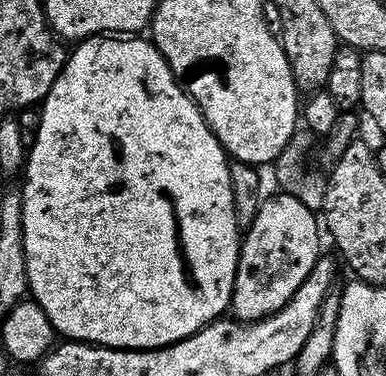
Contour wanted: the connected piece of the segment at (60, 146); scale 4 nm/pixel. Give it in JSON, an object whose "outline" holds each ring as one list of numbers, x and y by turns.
{"outline":[[90,37,82,39,76,44,74,51,68,52,65,60,65,67,59,73,55,85,45,94,43,102,40,104,41,120,37,123,37,136,27,151,27,158,23,168,25,184,19,187,21,192,21,245,23,248,23,275,27,280,27,291,31,294,32,302,38,303,47,313,51,321,54,332,58,336,64,337,69,341,78,343,91,343,98,347,130,347,136,351,151,349,152,347,166,347,180,339,191,337,199,329,203,329,215,319,220,319,226,314,227,308,233,301,233,282,237,276,237,262,241,252,242,232,239,230,236,221,235,205,232,203,231,177,229,176,230,160,227,158,225,148,220,141,213,136,213,131,205,124,205,119,201,115,196,103,190,95,185,92,173,70,167,65,167,61,153,46,152,42,145,37]]}

